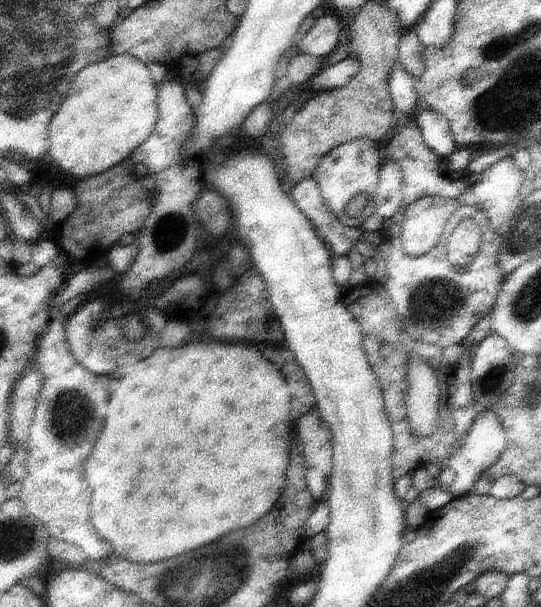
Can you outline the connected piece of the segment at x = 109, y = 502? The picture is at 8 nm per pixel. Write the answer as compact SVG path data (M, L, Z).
M187 342L181 348L157 348L149 358L139 360L133 368L127 366L127 370L121 374L121 380L117 388L109 396L109 406L105 408L105 426L93 446L91 456L85 460L85 478L91 486L93 502L91 502L91 524L95 526L95 532L111 542L115 554L121 560L129 560L135 564L155 564L155 562L165 562L177 554L189 552L193 548L205 546L221 536L225 536L231 530L245 528L253 524L255 520L261 520L273 504L279 500L283 494L283 488L287 486L287 470L291 462L291 440L279 438L275 434L275 424L287 426L291 422L291 390L285 384L285 376L273 368L271 362L263 354L259 354L261 348L253 344L225 344L225 342Z

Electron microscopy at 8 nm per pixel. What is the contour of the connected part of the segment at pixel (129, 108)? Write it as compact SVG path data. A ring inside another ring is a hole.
M131 54L109 56L77 72L49 124L49 158L75 182L93 178L121 164L143 144L159 118L157 86L147 64Z

